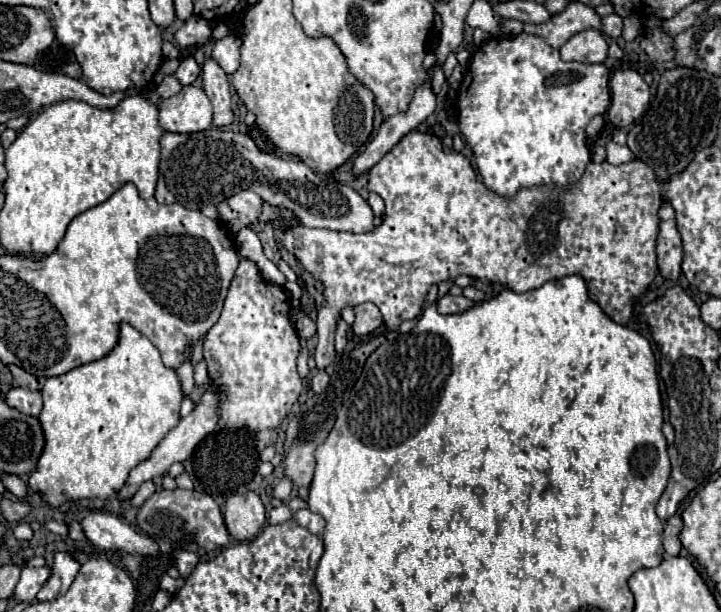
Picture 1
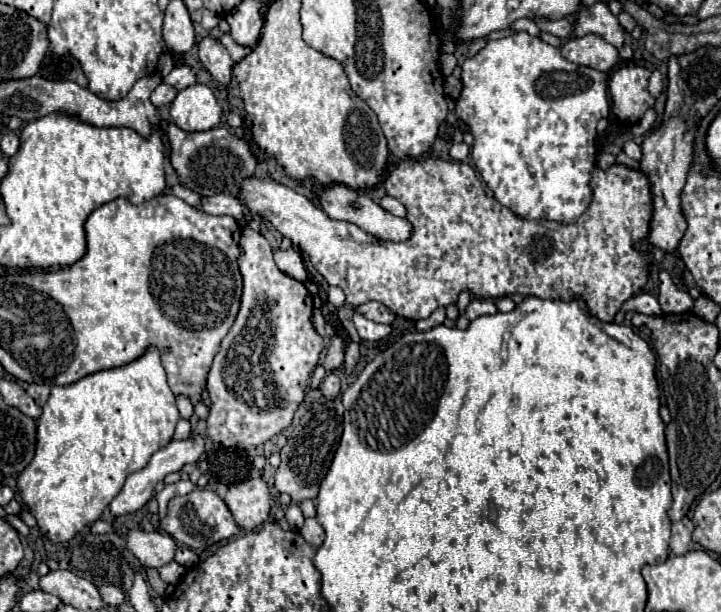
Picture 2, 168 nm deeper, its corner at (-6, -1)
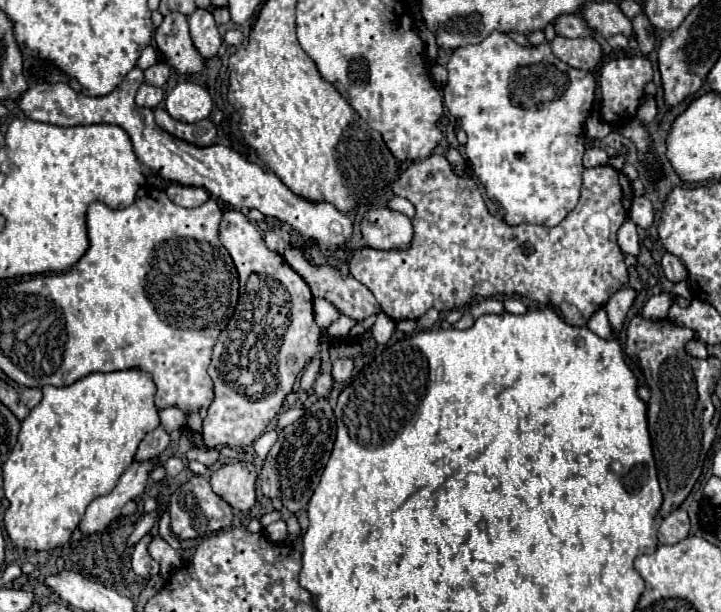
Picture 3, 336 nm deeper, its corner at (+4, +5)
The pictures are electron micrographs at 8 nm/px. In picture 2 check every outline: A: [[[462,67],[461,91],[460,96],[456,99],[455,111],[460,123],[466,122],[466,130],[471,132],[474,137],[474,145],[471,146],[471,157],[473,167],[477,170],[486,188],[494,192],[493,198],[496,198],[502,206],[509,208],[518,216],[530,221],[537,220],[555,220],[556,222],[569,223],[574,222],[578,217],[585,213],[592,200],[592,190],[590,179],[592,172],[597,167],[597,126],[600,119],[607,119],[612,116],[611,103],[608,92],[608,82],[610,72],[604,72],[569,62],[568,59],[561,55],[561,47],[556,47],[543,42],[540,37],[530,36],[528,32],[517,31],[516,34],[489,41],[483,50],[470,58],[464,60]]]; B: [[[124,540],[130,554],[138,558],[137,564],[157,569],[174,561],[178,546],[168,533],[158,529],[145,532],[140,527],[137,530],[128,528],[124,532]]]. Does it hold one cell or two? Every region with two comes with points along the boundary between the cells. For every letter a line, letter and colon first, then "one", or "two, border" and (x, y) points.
A: one
B: one

